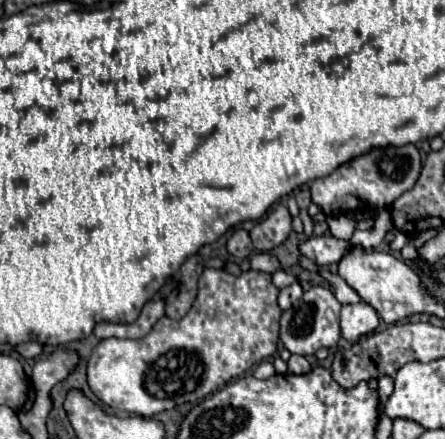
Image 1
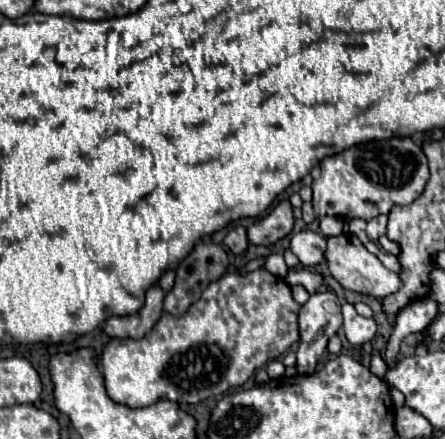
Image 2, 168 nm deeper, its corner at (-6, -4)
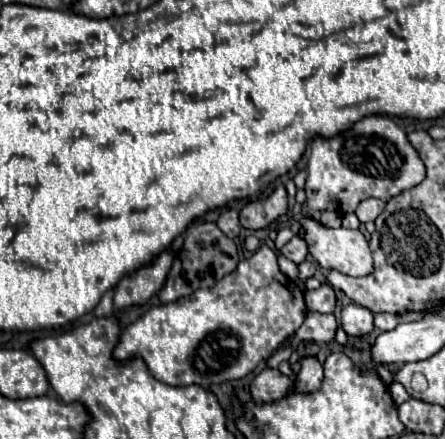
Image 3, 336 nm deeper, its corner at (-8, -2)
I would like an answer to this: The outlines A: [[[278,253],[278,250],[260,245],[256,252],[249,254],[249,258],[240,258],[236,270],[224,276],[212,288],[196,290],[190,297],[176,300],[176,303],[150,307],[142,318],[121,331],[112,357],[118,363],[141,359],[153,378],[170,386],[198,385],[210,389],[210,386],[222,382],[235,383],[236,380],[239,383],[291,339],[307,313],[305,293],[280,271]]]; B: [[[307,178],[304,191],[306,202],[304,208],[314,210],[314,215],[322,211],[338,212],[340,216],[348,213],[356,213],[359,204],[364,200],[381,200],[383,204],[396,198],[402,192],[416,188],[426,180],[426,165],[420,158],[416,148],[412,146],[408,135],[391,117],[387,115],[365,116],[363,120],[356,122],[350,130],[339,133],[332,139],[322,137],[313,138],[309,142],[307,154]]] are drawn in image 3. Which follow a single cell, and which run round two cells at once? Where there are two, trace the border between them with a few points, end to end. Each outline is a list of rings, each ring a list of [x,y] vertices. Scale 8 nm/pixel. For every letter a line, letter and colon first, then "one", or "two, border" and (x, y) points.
A: one
B: one

